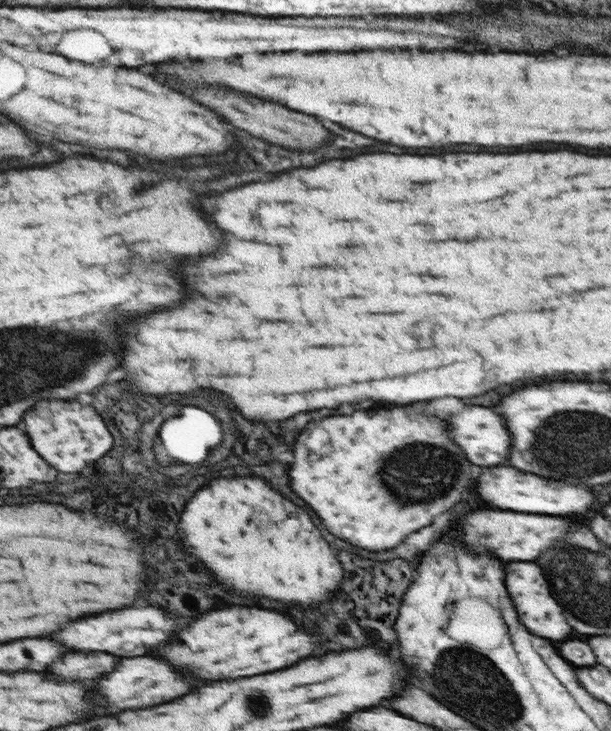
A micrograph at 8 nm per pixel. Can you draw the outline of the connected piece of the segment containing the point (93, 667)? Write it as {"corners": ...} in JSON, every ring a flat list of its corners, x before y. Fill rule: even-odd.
{"corners":[[75,652,67,654,65,660,51,666,51,672,65,678,95,680,105,672,113,672,117,666,117,656,109,652]]}

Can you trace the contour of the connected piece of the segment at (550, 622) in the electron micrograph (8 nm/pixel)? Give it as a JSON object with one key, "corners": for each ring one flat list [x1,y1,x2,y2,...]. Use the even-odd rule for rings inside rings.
{"corners":[[509,562,509,592,513,592,513,600,517,600,517,612,521,612,525,628,533,628,537,636,563,640,571,632,571,626,561,616,559,604,549,594,549,584,543,576,543,570,535,562]]}

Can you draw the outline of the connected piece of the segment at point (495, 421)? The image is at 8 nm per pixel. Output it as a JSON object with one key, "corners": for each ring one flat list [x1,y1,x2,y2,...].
{"corners":[[465,406,463,412,449,416,449,424,453,424,453,440,465,448,465,456,473,460,477,466,497,466,497,464,507,464,509,448,511,448,511,434,507,432,505,420,501,414,481,408,481,406]]}

